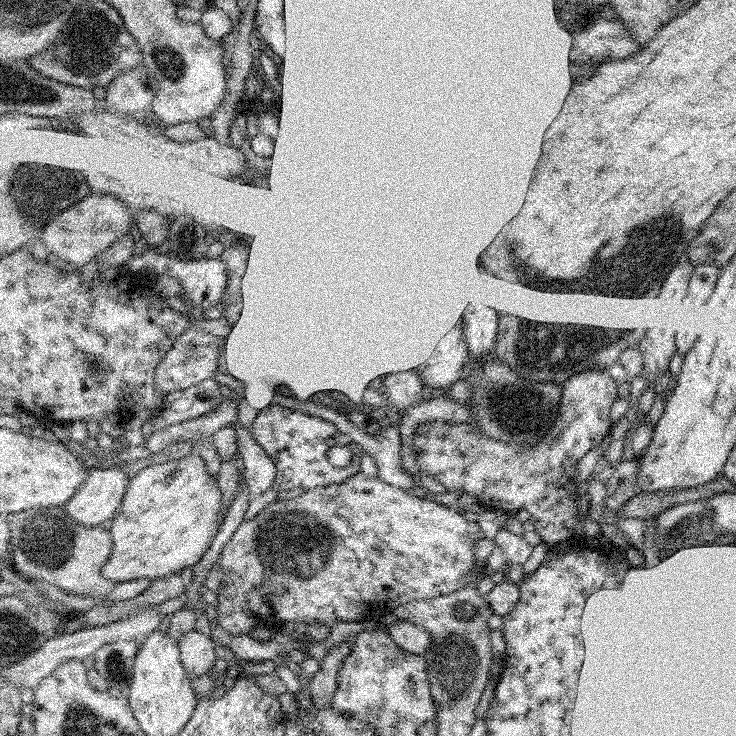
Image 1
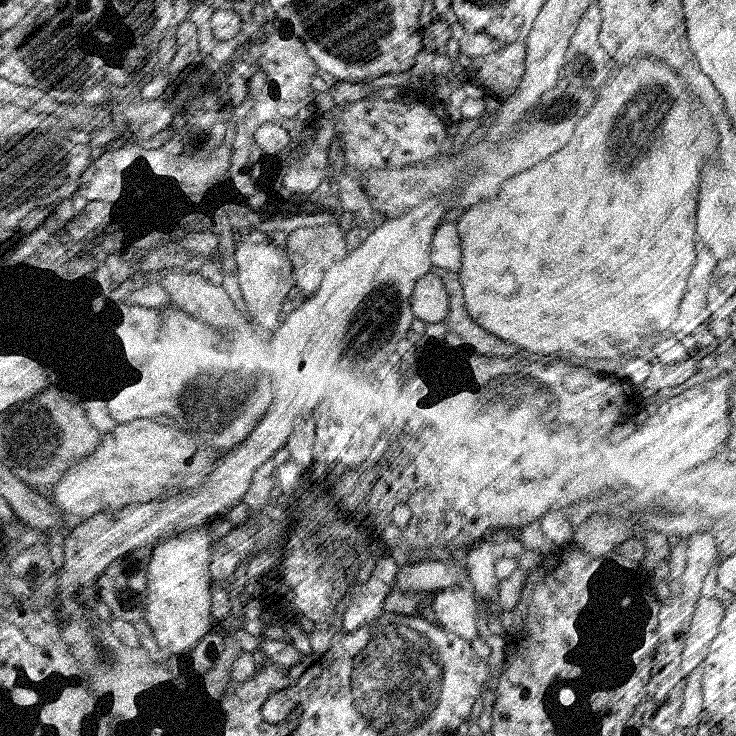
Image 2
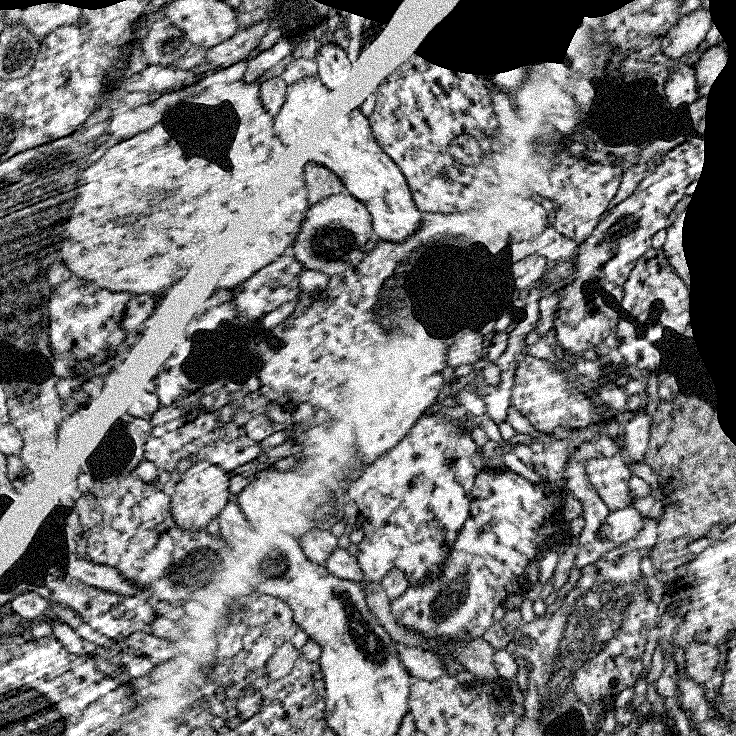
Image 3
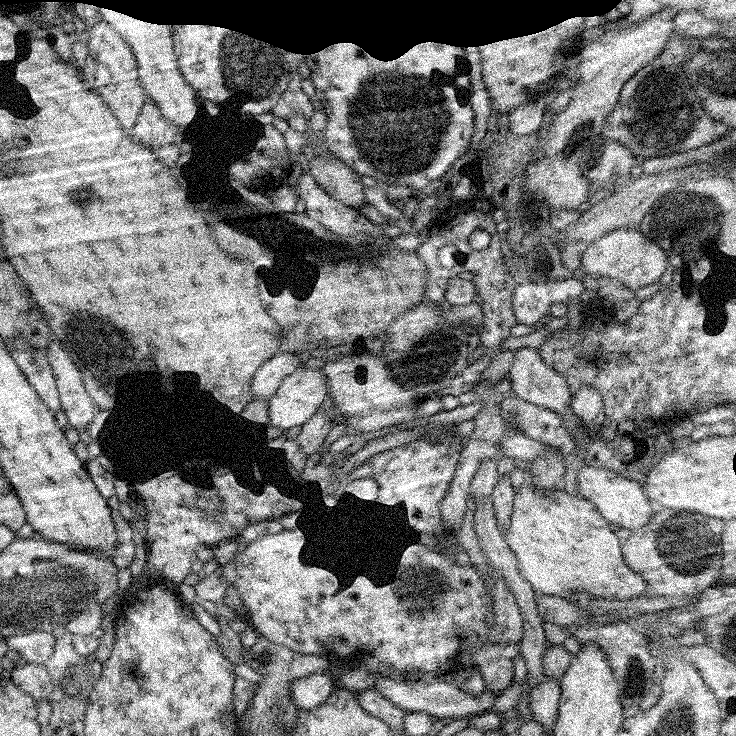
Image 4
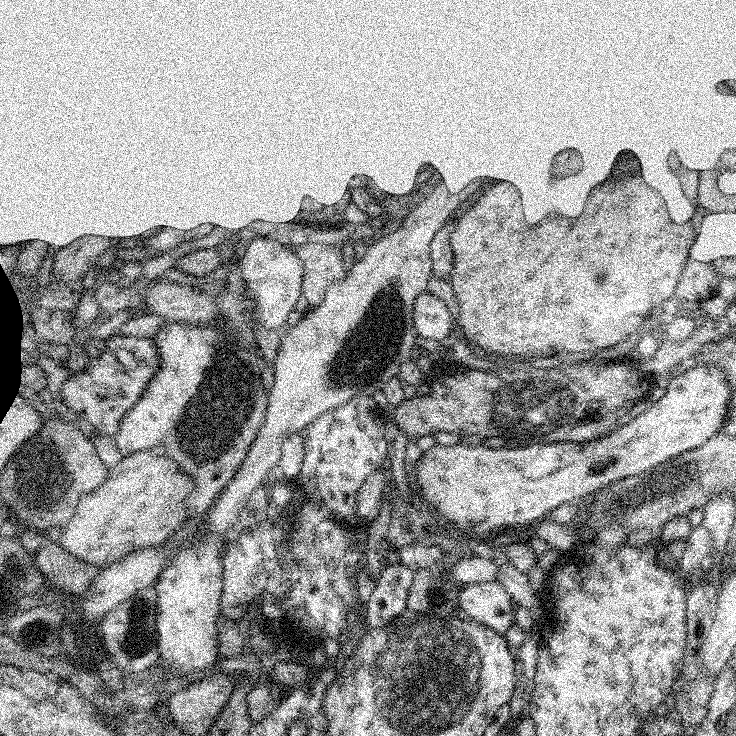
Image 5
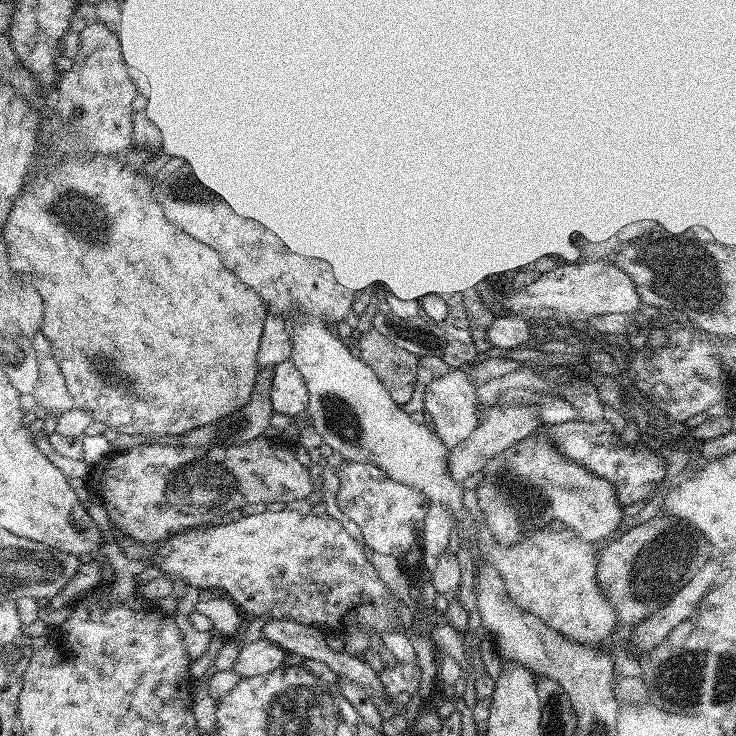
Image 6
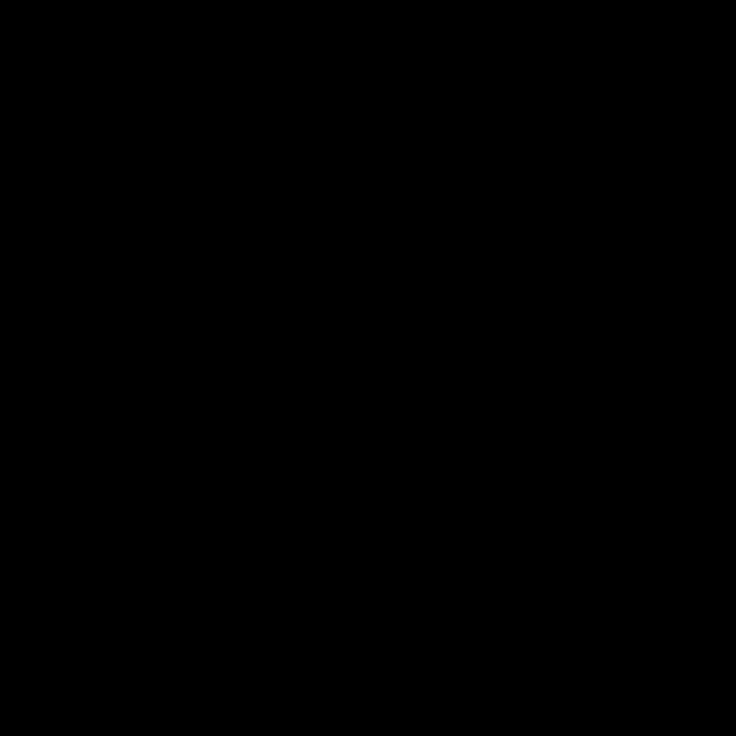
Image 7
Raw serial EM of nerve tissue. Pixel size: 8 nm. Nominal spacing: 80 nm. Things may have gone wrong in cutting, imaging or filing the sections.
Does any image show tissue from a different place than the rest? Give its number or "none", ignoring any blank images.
3

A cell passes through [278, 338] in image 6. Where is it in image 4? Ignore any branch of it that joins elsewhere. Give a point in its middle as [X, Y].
[268, 374]

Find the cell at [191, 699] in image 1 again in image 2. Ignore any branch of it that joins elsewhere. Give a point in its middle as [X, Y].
[180, 617]

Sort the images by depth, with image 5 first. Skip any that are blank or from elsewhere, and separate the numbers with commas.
5, 2, 6, 4, 1

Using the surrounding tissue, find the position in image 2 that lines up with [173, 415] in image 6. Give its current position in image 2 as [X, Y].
[557, 334]

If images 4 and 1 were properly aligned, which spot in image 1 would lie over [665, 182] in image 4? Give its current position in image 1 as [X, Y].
[72, 116]

